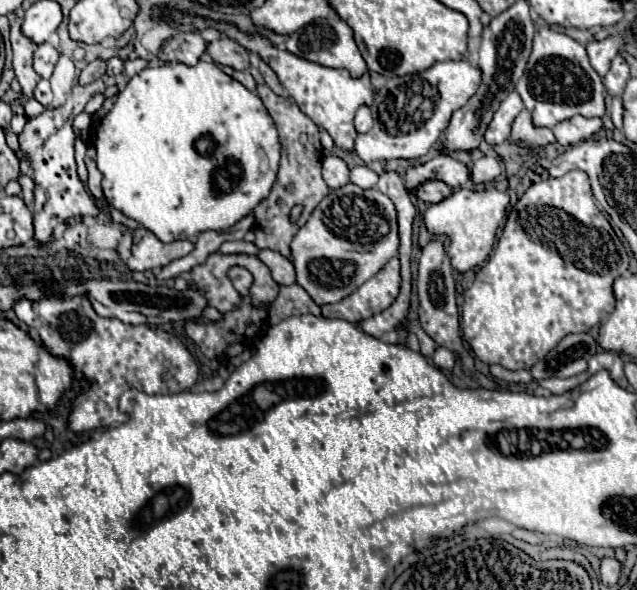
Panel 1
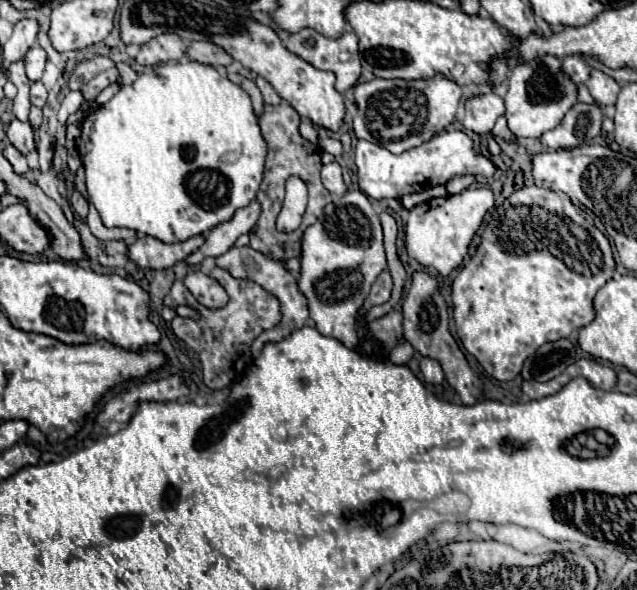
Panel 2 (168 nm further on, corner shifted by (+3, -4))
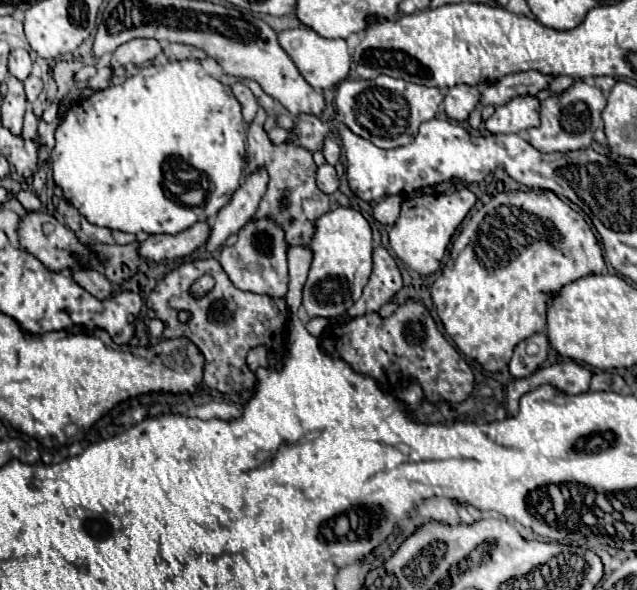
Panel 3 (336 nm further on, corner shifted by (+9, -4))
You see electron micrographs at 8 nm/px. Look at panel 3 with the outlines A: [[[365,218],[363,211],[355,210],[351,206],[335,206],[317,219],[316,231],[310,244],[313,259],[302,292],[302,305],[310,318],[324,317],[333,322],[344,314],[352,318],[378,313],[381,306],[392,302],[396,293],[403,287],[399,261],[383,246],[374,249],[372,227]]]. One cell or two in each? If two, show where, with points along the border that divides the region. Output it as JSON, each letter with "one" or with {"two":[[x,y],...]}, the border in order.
{"A":{"two":[[374,249],[371,253],[371,271],[368,280],[362,288],[360,297],[346,313]]}}

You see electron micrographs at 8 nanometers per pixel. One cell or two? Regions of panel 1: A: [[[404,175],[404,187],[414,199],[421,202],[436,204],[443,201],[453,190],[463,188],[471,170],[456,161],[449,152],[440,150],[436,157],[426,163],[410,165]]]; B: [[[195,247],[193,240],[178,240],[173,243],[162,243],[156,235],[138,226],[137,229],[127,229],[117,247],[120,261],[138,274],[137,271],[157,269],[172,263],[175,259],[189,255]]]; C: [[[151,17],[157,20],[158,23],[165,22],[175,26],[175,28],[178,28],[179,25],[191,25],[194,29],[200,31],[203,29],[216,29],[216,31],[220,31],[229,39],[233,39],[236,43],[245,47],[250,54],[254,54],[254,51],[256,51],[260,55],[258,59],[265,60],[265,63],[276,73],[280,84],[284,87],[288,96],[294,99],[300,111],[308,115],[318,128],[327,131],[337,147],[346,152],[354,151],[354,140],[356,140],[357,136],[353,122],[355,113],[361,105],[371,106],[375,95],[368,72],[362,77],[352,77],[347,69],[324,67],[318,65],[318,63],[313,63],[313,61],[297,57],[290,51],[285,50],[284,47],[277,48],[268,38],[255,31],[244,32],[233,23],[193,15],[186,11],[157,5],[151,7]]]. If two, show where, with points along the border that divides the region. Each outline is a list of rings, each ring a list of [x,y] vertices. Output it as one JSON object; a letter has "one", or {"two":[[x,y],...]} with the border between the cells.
{"A":{"two":[[452,190],[442,180],[430,179],[422,182],[415,189],[413,195]]},"B":"one","C":"one"}

